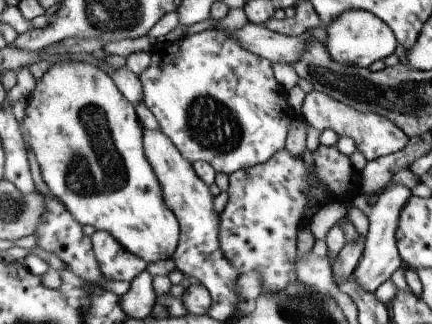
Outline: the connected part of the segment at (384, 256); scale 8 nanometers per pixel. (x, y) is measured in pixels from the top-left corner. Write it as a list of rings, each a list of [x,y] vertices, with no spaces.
[[[390,184],[390,186],[383,188],[374,204],[367,207],[361,206],[361,211],[367,218],[368,232],[366,232],[366,238],[363,240],[363,251],[360,260],[353,268],[352,276],[354,276],[356,284],[368,294],[373,294],[382,282],[388,280],[390,274],[398,266],[403,266],[395,245],[394,232],[396,224],[398,224],[400,210],[402,210],[410,196],[410,189],[400,184]]]

